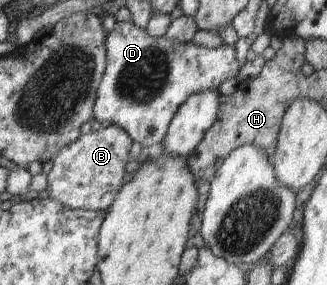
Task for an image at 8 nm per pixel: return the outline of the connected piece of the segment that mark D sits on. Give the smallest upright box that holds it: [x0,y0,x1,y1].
[93,22,240,148]

